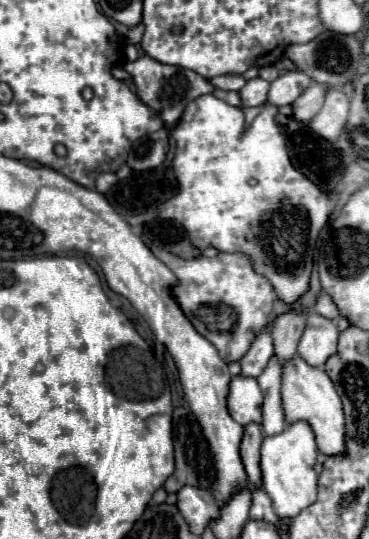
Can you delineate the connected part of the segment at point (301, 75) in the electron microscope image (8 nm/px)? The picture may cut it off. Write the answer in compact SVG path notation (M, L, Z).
M286 71L276 81L270 83L268 91L268 103L282 107L292 105L300 93L312 85L312 79L304 71Z

